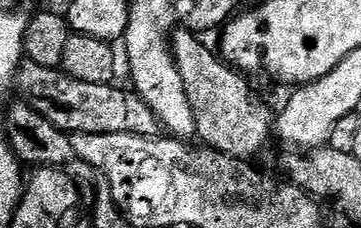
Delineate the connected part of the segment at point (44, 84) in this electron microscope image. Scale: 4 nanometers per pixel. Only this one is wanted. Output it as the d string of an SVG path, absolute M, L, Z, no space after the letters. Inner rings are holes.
M26 60L18 67L16 94L28 103L44 120L56 124L56 128L67 134L135 134L141 138L157 138L160 123L157 116L140 100L140 96L129 89L117 90L114 84L84 84L68 76L60 68L44 68Z

